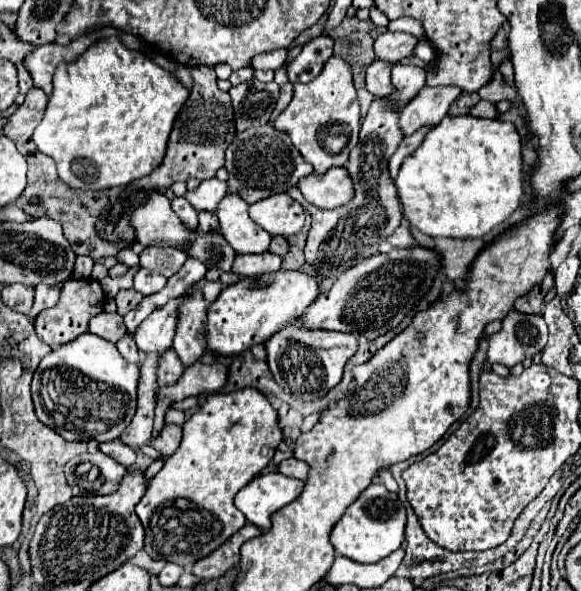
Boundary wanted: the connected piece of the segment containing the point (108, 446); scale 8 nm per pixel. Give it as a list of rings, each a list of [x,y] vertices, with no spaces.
[[[120,440],[100,444],[100,452],[104,452],[106,456],[112,456],[114,460],[120,460],[120,464],[124,466],[132,466],[136,460],[136,452],[132,452],[132,448],[128,448],[126,444],[120,444]]]

